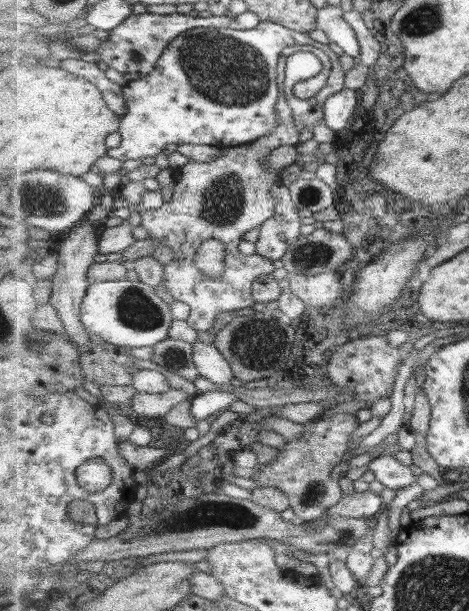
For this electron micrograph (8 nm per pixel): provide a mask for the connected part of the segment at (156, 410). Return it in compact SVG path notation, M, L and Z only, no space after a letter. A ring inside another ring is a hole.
M172 388L169 392L161 394L139 393L131 403L136 416L157 418L165 416L173 406L177 406L185 400L192 400L187 395L185 388Z

